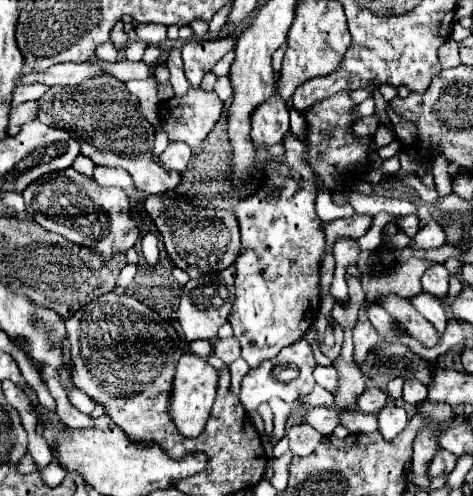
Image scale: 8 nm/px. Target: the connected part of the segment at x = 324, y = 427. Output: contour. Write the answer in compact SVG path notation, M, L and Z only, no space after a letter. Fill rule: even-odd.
M313 408L313 410L305 412L303 420L305 420L305 424L313 426L323 436L329 436L333 432L333 428L339 424L337 414L339 412L335 408Z

